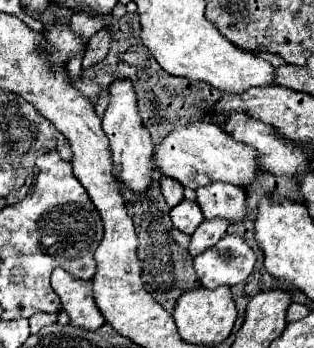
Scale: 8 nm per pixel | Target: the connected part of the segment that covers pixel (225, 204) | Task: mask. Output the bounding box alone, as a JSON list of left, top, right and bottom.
[196,181,246,223]

